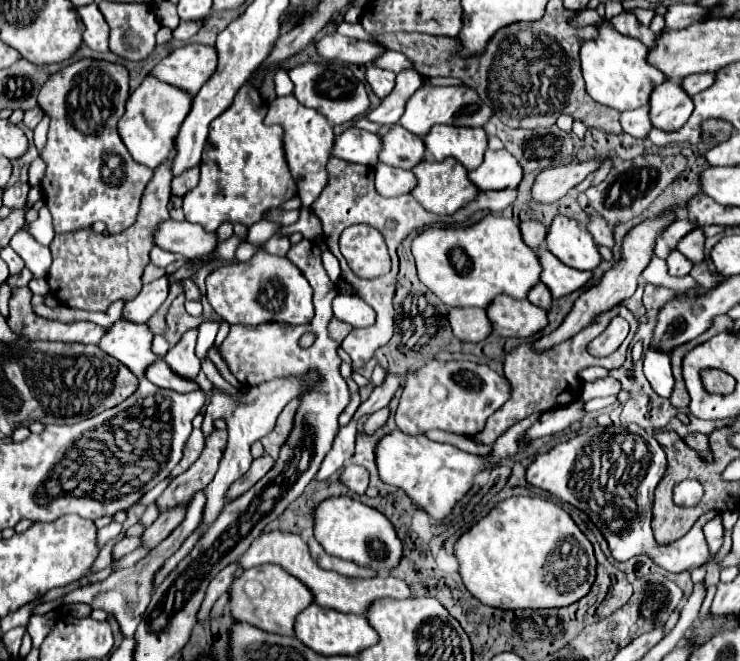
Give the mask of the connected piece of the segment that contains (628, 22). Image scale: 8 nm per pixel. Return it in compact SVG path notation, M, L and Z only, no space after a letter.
M622 11L620 15L612 17L610 23L612 23L612 27L614 27L618 33L628 35L628 37L634 37L634 39L640 39L646 47L652 47L652 45L656 43L656 35L654 35L648 27L644 27L644 25L636 19L636 15L634 15L632 11Z

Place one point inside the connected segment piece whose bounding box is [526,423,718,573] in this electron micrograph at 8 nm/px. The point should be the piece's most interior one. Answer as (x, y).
(610, 473)

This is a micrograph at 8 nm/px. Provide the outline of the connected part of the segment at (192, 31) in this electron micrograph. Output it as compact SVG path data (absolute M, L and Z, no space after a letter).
M202 19L202 21L182 21L180 25L178 25L178 29L174 31L174 39L178 39L178 41L188 41L190 37L194 37L198 31L200 31L200 27L206 23L206 19Z

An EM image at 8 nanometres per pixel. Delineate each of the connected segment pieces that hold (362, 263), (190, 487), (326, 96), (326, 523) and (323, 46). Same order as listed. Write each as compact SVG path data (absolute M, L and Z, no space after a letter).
M356 225L356 231L344 231L340 235L340 251L345 251L348 265L358 277L380 277L390 269L384 237L368 225Z
M216 429L208 437L206 447L204 447L202 455L198 457L198 461L188 471L184 471L182 475L178 475L168 485L168 489L158 497L156 503L158 503L160 511L172 509L176 505L186 505L196 491L204 489L212 481L212 477L216 475L220 457L224 455L226 439L228 439L228 433L220 431L220 429Z
M322 61L322 63L302 63L292 69L288 69L288 75L294 83L292 95L306 107L316 109L320 115L324 115L332 125L340 125L346 121L352 121L360 115L364 115L370 107L368 93L364 83L360 83L348 67L342 67L340 63Z
M328 497L314 509L314 537L334 557L370 569L394 569L402 557L402 543L392 523L376 509L352 497Z
M338 33L326 35L322 41L316 43L316 47L324 59L338 59L356 65L372 65L384 53L384 47L372 41L360 41Z

